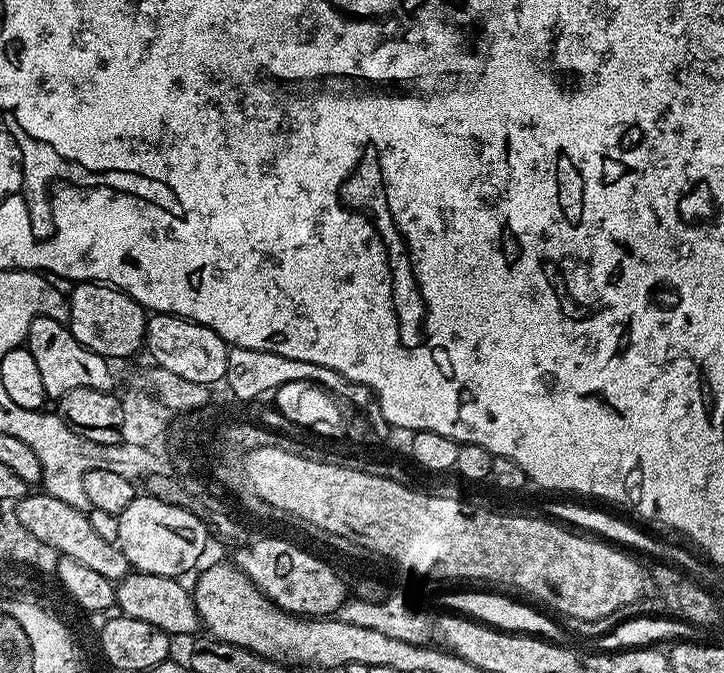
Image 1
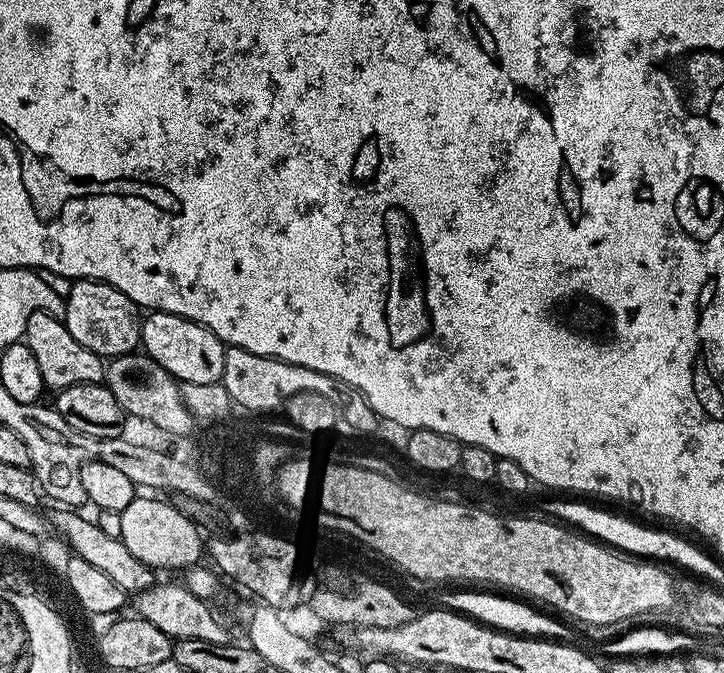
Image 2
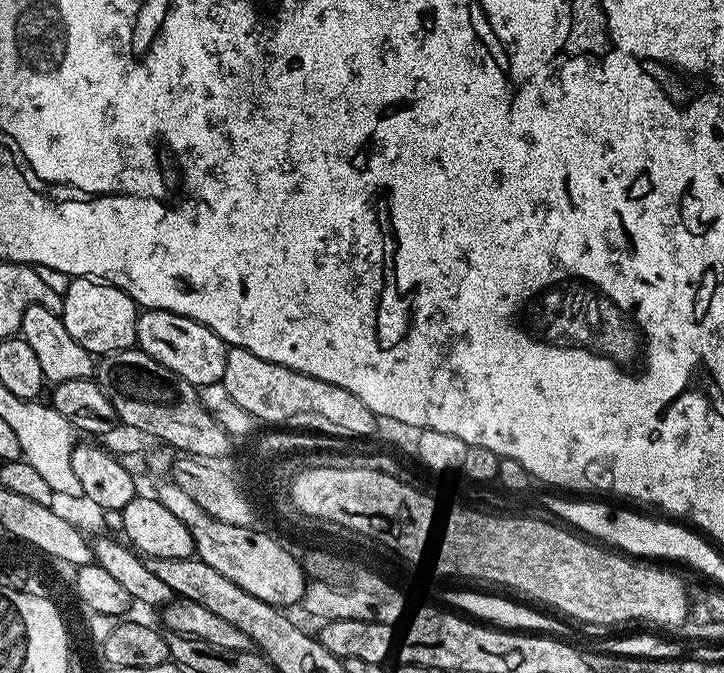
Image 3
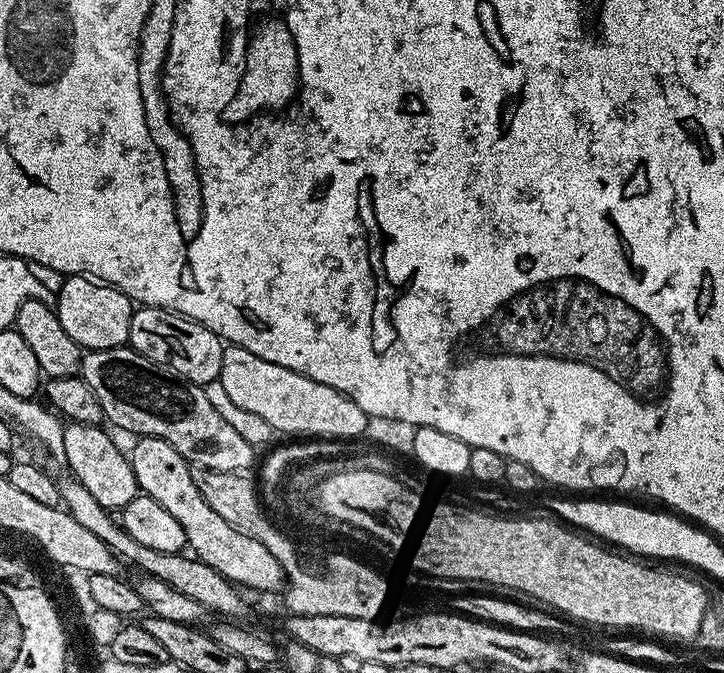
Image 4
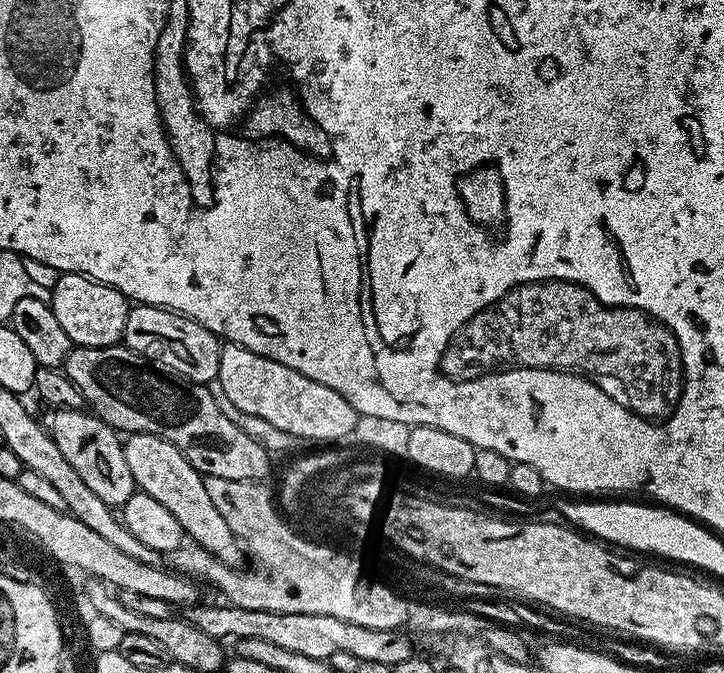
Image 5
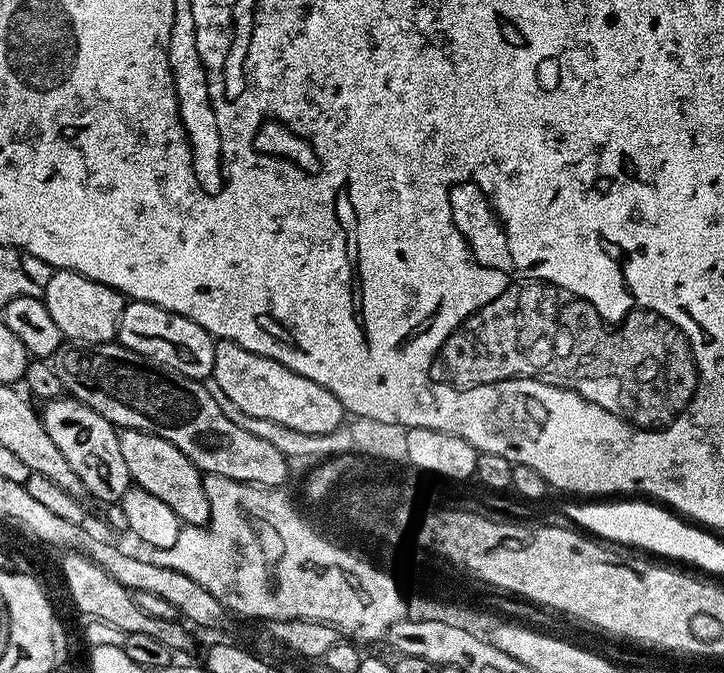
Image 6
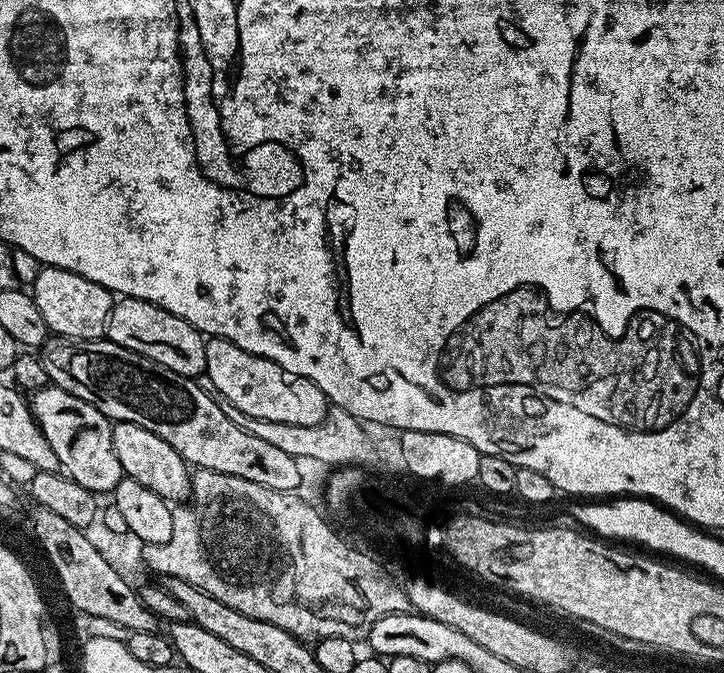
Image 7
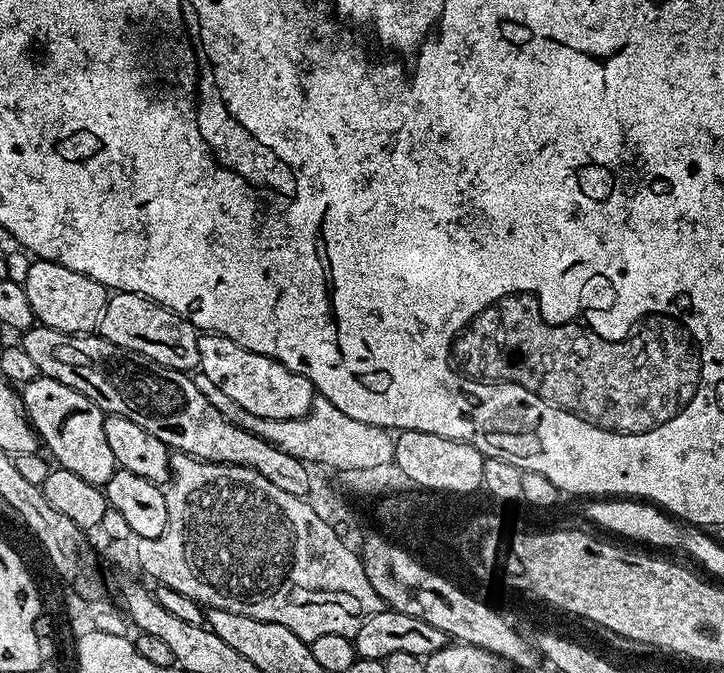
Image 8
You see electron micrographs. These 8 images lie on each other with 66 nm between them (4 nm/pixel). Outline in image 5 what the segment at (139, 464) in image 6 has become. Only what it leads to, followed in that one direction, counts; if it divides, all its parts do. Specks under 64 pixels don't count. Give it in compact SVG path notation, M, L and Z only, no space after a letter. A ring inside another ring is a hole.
M133 432L123 441L123 445L126 462L130 465L130 474L134 474L137 489L150 494L150 498L162 502L162 506L166 506L166 510L170 510L170 514L174 514L174 518L178 518L178 526L182 526L185 537L191 543L202 546L210 554L214 554L214 558L218 558L224 564L239 565L241 563L239 561L240 552L242 556L241 543L230 530L230 526L226 526L226 518L222 518L222 514L218 514L214 502L210 502L210 494L206 494L204 476L201 472L173 444L158 438L154 434Z

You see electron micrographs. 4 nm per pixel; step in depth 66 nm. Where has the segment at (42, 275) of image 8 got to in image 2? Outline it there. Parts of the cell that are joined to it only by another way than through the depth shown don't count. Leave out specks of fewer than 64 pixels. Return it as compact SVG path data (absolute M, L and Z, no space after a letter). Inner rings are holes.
M78 280L66 292L64 301L64 325L74 334L86 350L96 352L101 358L125 356L141 347L140 325L141 309L122 290L105 284L102 280Z

